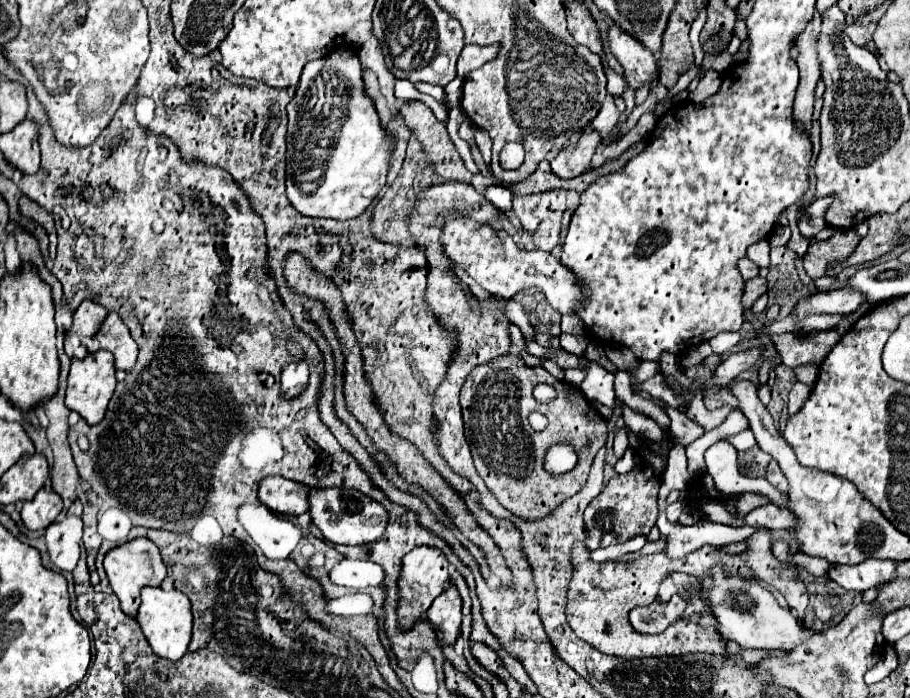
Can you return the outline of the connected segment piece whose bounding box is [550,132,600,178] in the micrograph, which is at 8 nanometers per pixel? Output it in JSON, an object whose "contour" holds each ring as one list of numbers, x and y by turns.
{"contour":[[586,132,580,136,576,146,564,148,552,162,552,172,558,178,576,178,590,168,590,160,600,144,598,132]]}

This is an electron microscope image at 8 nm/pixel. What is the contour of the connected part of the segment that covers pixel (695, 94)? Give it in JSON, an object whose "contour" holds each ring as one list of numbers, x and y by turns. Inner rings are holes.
{"contour":[[709,69,704,73,697,88,690,92,688,99,694,103,701,103,711,95,715,94,722,83,722,74,714,69]]}

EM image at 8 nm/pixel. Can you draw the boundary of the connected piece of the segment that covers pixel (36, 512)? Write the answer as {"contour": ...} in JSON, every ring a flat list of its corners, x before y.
{"contour":[[44,488,34,496,34,500,24,502,22,506,22,522,28,530,44,530,48,528,62,510,62,500,52,490,46,492]]}

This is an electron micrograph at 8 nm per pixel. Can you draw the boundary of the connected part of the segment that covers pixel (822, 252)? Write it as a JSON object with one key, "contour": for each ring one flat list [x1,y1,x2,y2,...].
{"contour":[[850,228,850,230,836,230,828,240,824,242,812,242,808,246,806,256,802,258,804,270,810,278,824,276,826,268,830,264,846,260,850,252,854,250,854,244,858,244,860,236]]}

